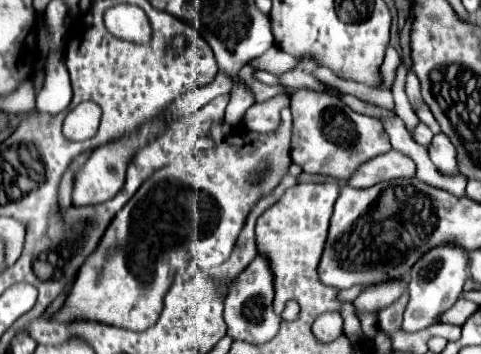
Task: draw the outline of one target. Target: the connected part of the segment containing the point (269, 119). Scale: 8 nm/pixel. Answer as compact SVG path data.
M280 93L264 103L254 103L244 119L242 119L242 127L256 131L256 133L270 133L276 129L276 123L280 123L280 111L284 107L290 105L290 97L292 93Z

